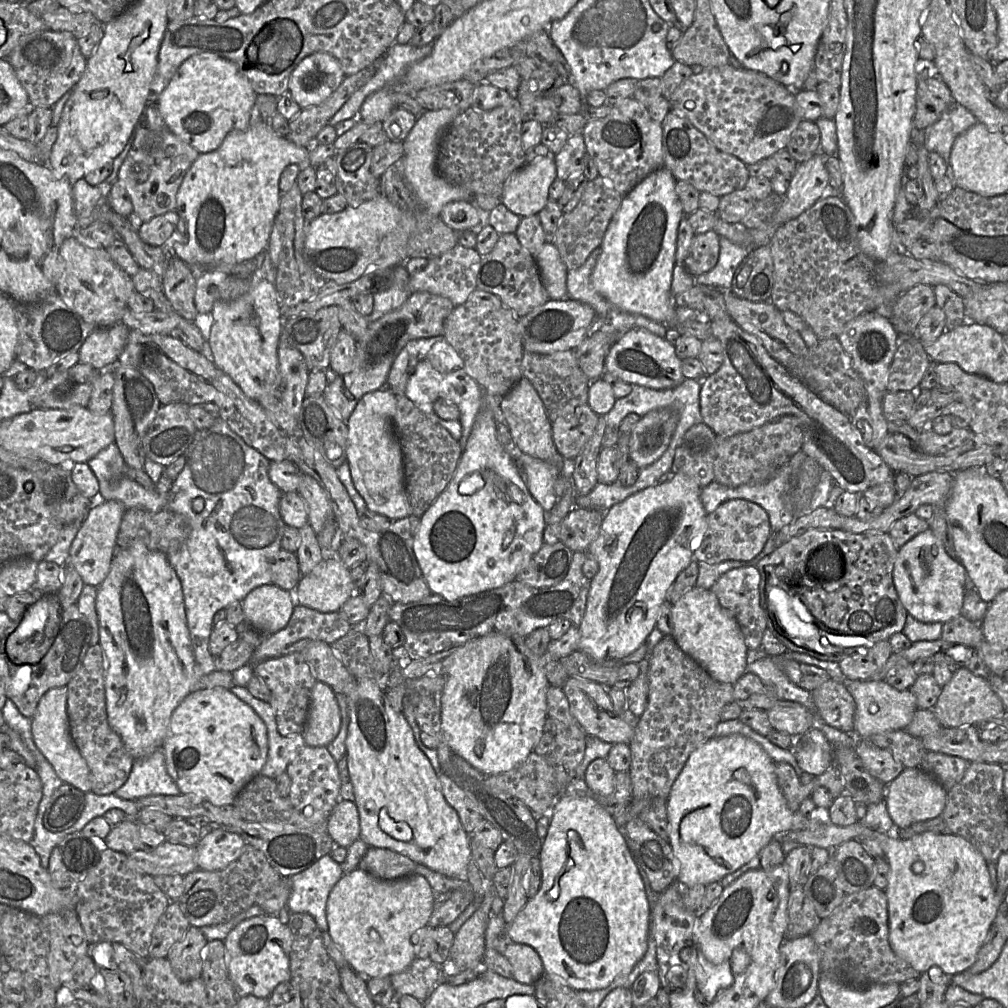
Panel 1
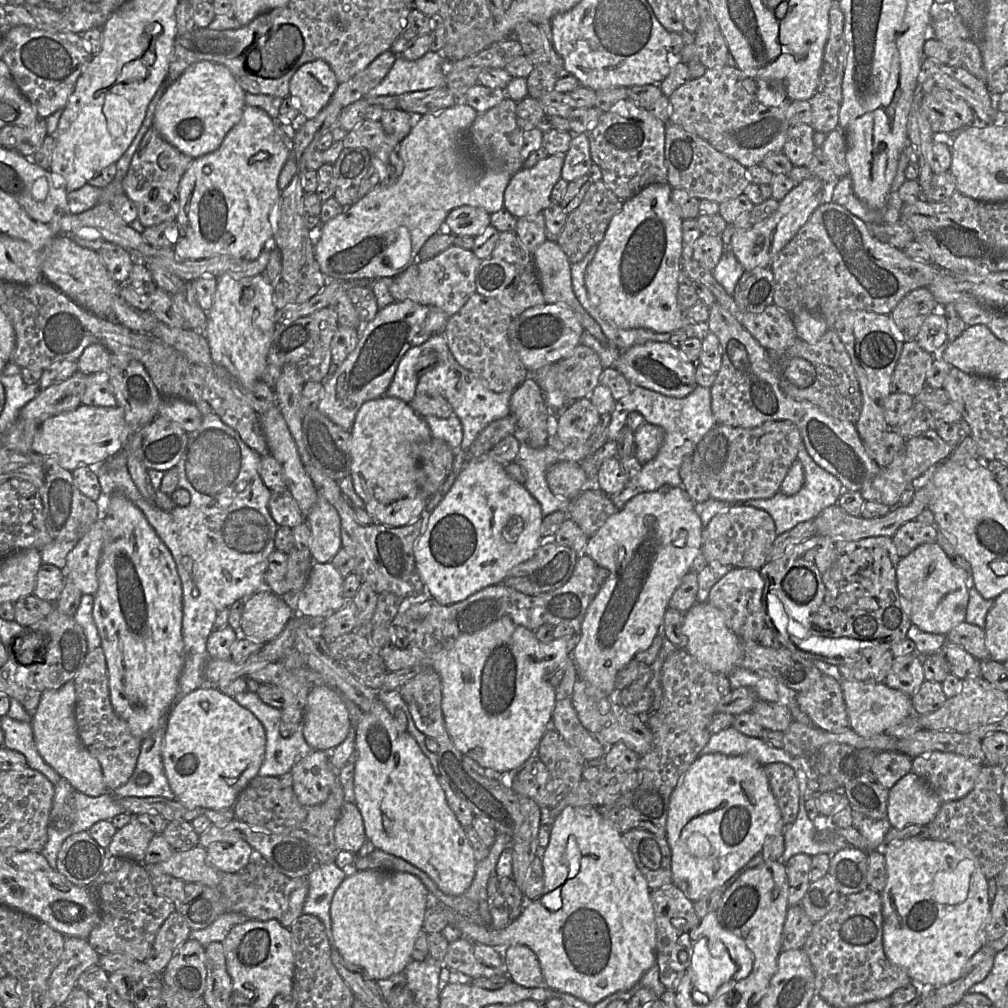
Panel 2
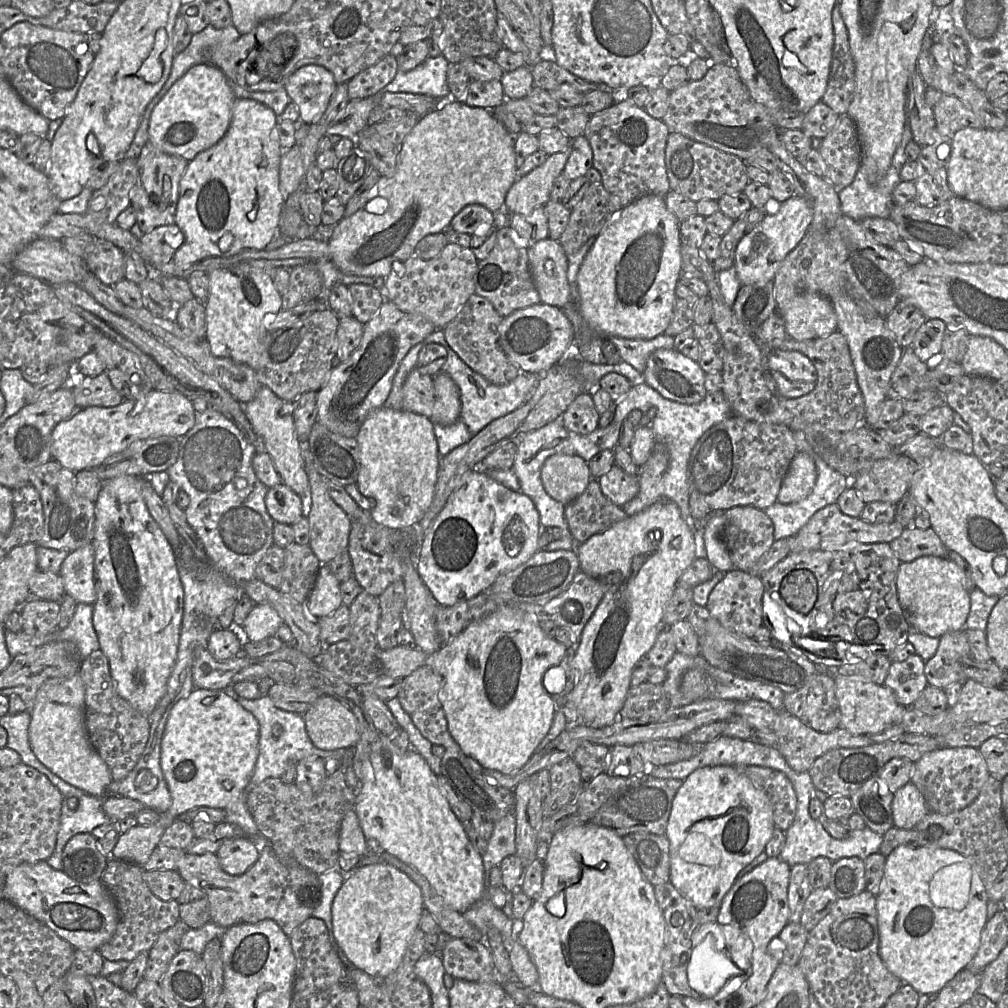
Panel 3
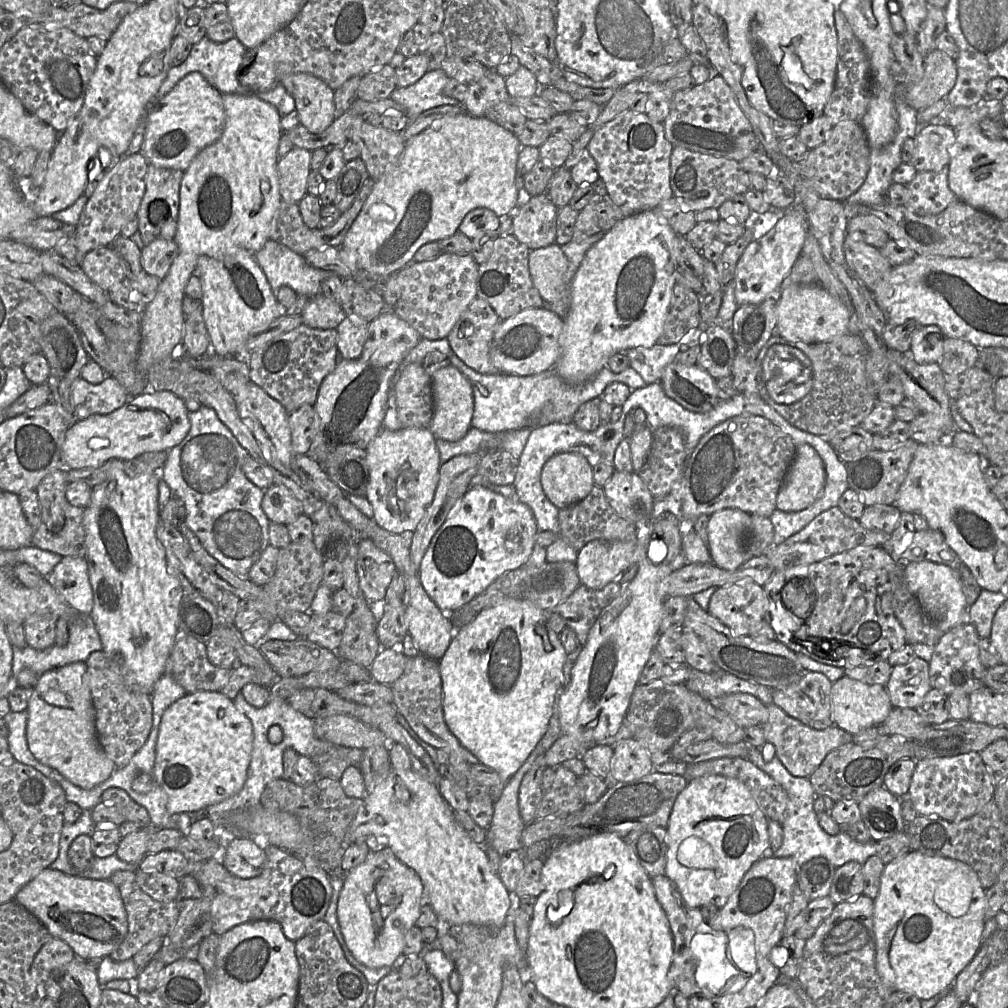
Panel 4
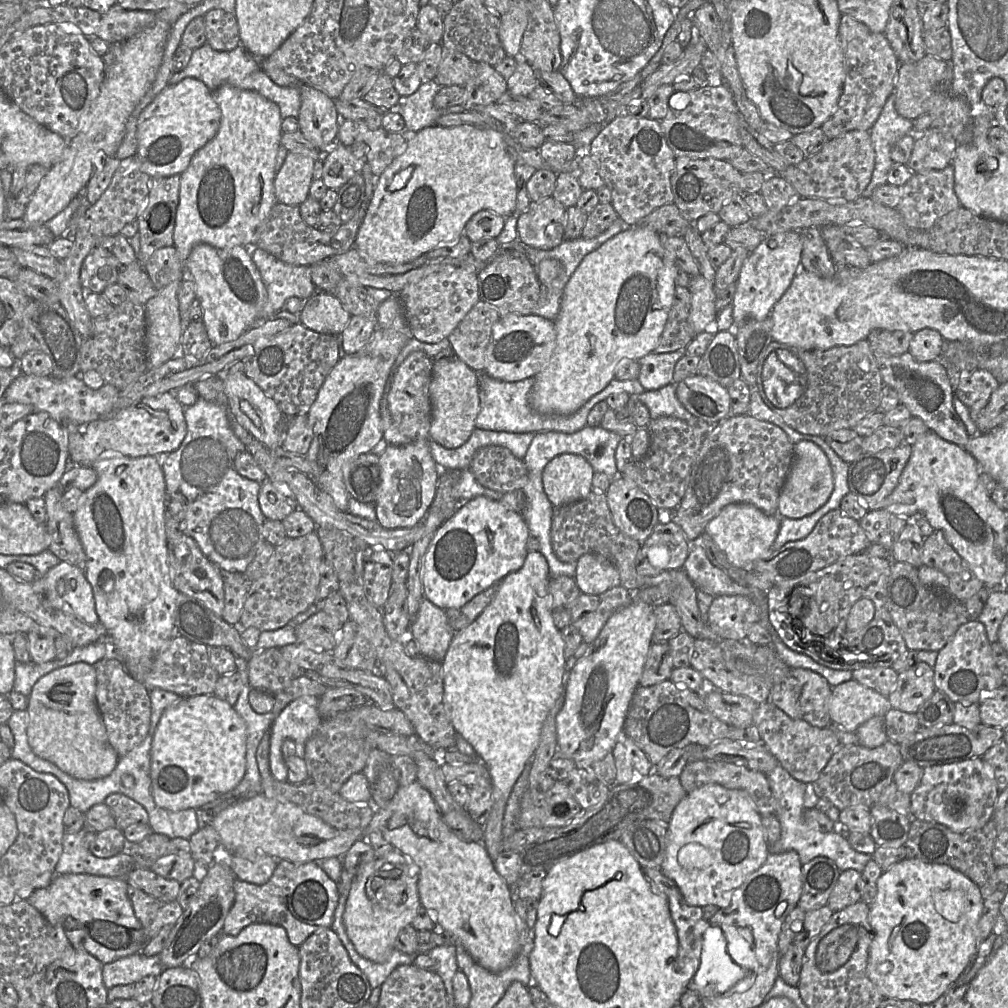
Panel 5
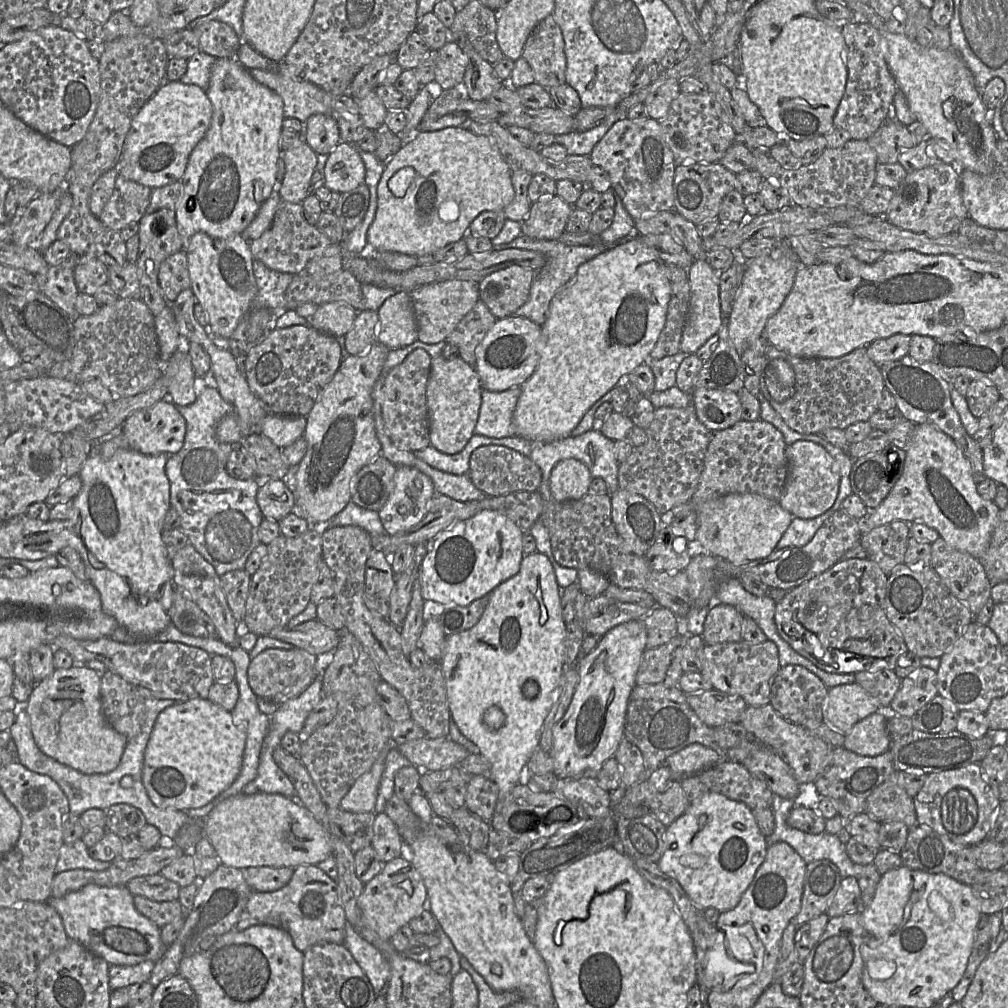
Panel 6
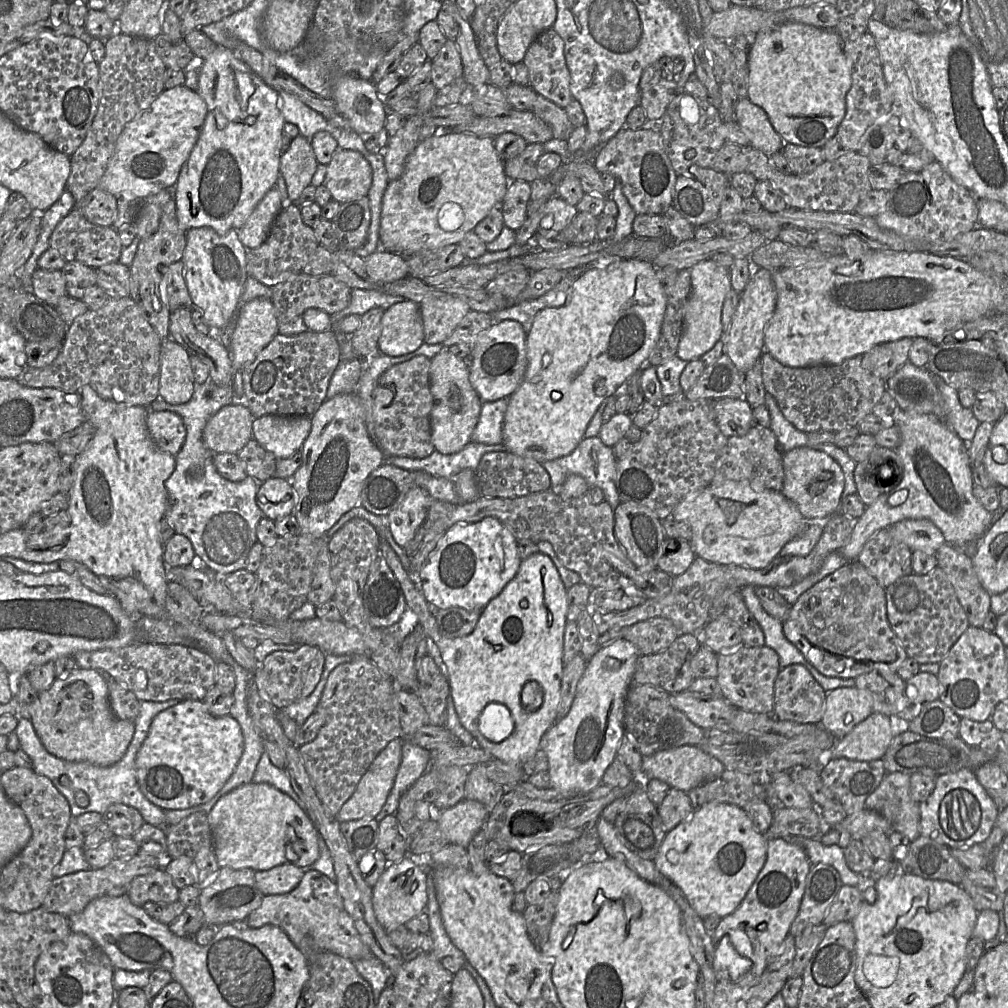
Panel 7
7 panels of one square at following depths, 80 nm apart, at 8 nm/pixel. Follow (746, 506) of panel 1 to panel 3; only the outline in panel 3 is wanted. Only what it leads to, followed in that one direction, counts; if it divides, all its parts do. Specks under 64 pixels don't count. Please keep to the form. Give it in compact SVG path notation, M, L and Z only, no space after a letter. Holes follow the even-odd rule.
M736 506L725 511L723 540L733 567L748 572L775 541L774 525L764 510Z

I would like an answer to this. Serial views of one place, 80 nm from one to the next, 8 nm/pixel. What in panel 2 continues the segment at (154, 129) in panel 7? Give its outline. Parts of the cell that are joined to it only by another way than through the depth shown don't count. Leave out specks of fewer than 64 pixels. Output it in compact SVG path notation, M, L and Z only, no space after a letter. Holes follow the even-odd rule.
M210 61L194 63L161 97L153 125L168 143L194 159L218 149L229 130L240 121L246 106L245 93L224 65Z

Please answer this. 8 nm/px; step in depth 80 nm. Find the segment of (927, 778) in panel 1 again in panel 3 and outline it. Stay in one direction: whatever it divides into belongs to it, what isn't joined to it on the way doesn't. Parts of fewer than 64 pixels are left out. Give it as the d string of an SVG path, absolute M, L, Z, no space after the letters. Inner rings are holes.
M911 781L893 794L892 815L894 827L912 829L929 812L924 797Z

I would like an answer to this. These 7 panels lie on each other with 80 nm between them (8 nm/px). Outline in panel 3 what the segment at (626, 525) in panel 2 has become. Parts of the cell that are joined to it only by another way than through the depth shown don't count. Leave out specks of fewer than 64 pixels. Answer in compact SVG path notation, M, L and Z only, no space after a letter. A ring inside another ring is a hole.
M667 500L658 501L645 510L635 515L628 516L626 519L614 524L610 528L592 535L583 543L577 544L576 552L579 559L580 570L594 578L602 578L611 572L620 572L620 574L622 575L622 580L609 588L609 590L606 592L603 599L597 606L596 610L594 611L592 617L586 623L579 640L579 648L577 649L573 660L571 661L571 669L574 676L574 687L565 697L565 702L562 705L562 709L560 709L560 711L564 712L570 724L583 724L591 728L603 728L613 724L617 720L620 710L624 705L627 693L631 687L632 670L635 664L641 658L646 657L646 654L653 647L662 626L662 619L667 604L677 587L679 578L695 560L695 551L695 538L690 527L690 522L688 523L688 521L682 516L680 509L676 505L676 503Z

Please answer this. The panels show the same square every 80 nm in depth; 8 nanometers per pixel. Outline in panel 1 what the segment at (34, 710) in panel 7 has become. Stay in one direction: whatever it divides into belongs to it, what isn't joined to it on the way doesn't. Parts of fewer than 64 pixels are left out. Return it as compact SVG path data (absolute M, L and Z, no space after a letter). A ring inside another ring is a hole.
M66 686L55 687L41 697L36 712L31 718L31 731L36 746L52 765L60 779L86 793L91 791L90 770L70 735L67 693Z

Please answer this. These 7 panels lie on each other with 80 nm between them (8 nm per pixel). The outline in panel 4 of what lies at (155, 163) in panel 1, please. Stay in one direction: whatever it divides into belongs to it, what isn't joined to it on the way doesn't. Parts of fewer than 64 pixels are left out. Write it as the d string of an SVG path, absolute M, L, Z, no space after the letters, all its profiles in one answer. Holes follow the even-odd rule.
M148 165L145 193L137 211L138 230L143 245L156 239L173 240L177 231L180 183L184 171Z

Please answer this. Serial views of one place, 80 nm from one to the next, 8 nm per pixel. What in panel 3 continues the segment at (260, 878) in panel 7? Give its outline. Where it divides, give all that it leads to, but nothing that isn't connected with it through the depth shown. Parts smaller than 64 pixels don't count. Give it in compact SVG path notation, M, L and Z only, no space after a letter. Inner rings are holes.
M240 837L223 843L216 856L223 871L239 876L257 862L259 850L250 838Z

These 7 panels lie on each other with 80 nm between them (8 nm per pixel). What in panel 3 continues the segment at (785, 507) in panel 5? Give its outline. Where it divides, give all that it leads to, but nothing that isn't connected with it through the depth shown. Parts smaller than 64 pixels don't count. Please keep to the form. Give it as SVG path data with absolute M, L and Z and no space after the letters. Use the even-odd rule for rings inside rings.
M797 451L792 459L777 495L777 502L791 504L806 498L813 490L817 478L813 459Z

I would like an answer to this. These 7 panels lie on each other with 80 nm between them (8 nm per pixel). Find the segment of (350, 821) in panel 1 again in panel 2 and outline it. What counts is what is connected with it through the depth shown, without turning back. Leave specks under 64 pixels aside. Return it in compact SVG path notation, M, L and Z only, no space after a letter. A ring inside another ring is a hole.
M344 802L334 828L335 845L340 851L354 855L358 853L367 838L361 813L355 803Z

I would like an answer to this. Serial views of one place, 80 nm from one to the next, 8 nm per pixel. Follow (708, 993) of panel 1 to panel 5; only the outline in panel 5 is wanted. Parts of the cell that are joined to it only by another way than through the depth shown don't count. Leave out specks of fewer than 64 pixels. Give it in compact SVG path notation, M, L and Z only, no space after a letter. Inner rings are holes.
M710 925L704 933L699 967L693 976L698 988L719 995L753 974L734 963L727 952L727 941L719 926Z

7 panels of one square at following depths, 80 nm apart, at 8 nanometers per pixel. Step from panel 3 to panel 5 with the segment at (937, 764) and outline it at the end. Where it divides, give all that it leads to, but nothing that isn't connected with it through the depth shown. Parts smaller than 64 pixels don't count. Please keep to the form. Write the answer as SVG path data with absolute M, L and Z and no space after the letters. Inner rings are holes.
M971 758L960 762L929 766L923 769L922 779L910 794L911 817L946 826L955 833L983 827L994 814L994 804L999 795L996 782L982 758Z

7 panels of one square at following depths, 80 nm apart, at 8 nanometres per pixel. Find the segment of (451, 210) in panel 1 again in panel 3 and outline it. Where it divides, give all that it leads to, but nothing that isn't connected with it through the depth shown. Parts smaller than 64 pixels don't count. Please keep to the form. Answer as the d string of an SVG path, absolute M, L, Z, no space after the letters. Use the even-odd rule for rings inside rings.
M479 204L467 205L451 220L449 229L469 235L482 234L493 226L494 214Z

